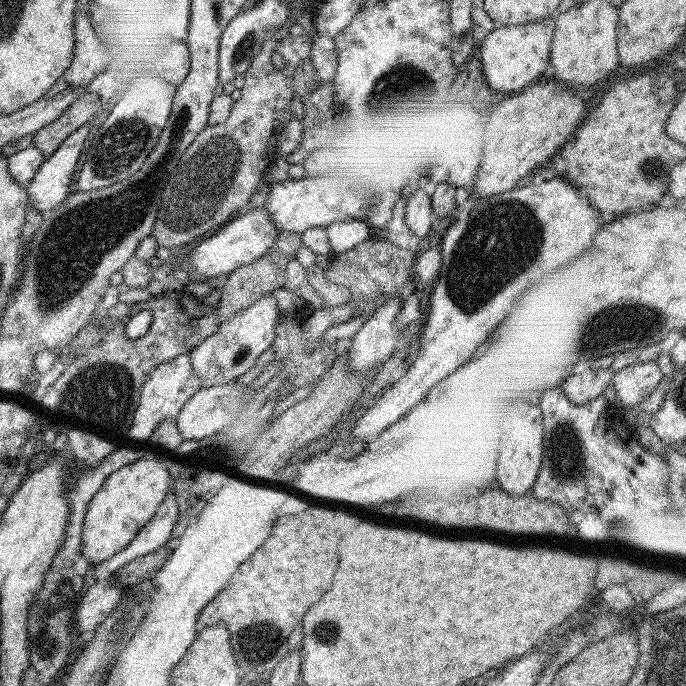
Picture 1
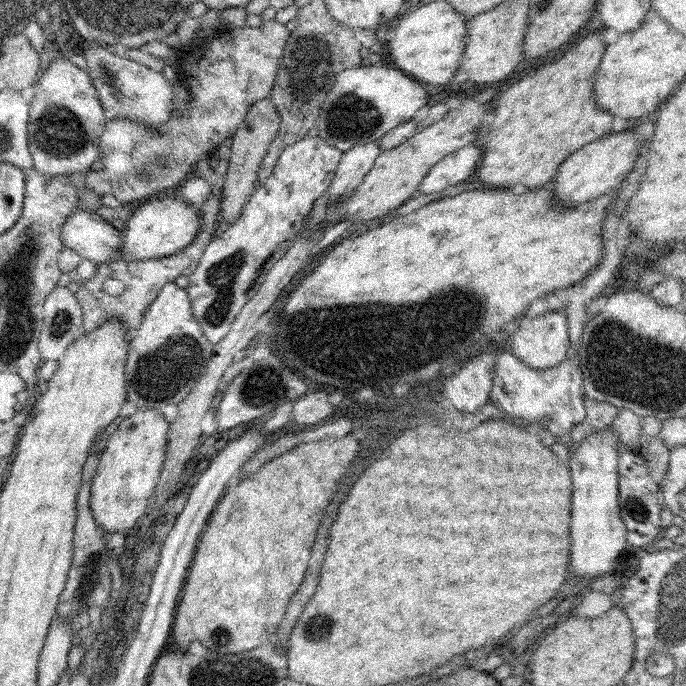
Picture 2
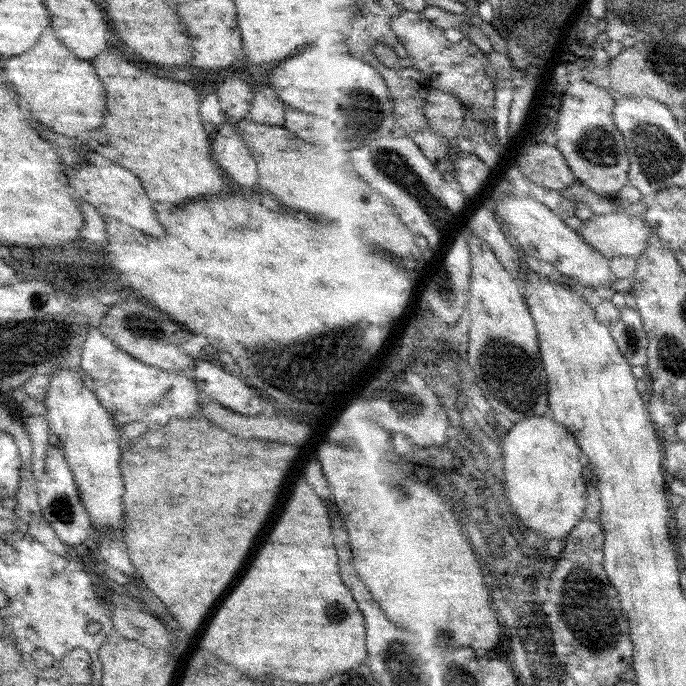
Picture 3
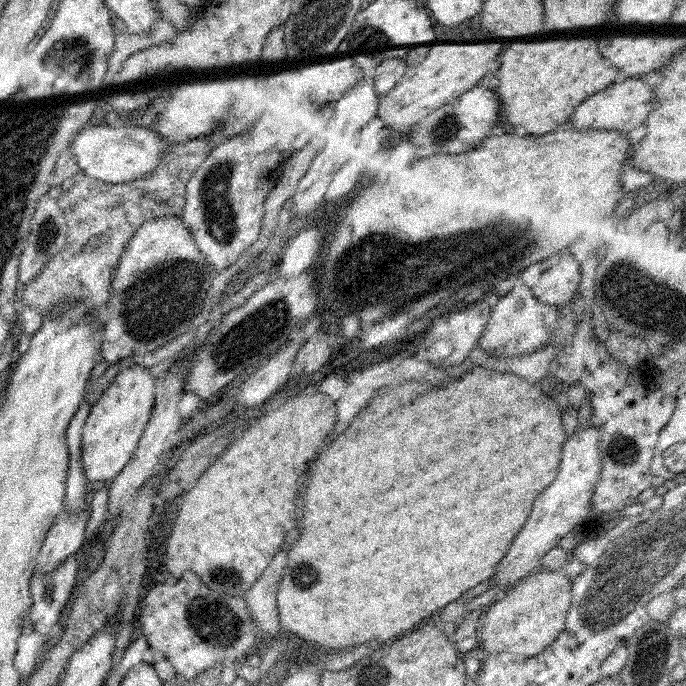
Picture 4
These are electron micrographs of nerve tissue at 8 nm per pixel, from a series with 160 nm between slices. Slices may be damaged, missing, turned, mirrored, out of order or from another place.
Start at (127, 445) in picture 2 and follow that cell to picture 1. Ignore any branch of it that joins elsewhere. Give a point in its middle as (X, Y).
(129, 499)

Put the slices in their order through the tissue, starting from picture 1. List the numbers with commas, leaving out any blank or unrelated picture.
1, 4, 2, 3

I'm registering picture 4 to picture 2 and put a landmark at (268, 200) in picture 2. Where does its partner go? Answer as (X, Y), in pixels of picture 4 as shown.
(278, 85)

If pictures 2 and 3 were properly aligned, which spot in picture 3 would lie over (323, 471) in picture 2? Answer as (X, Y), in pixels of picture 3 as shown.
(349, 477)

